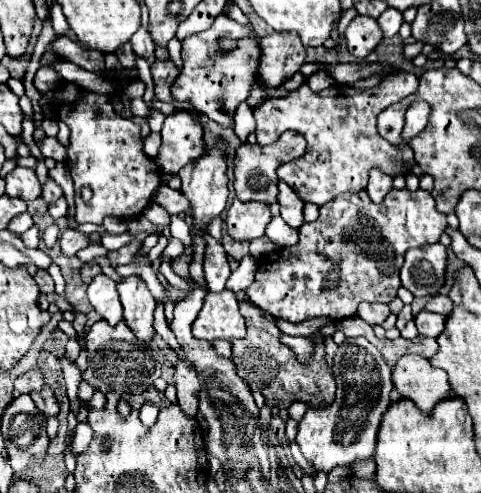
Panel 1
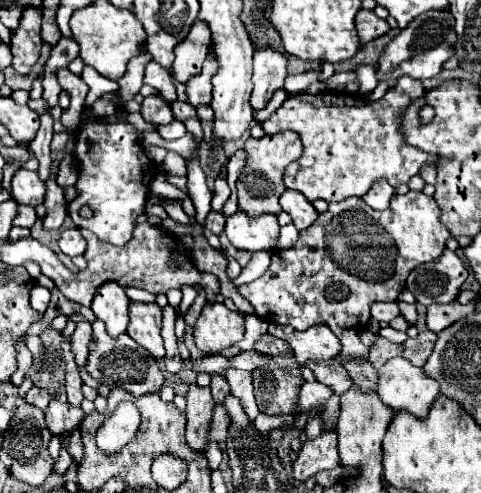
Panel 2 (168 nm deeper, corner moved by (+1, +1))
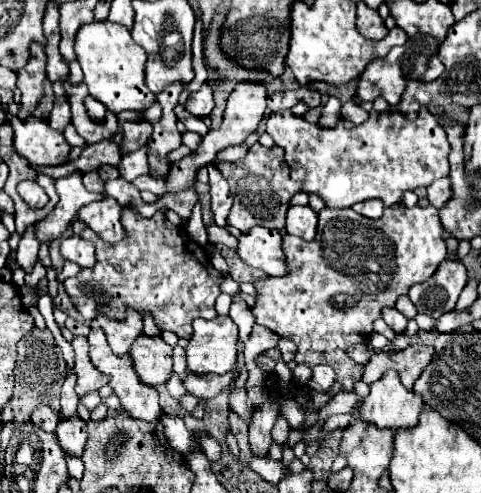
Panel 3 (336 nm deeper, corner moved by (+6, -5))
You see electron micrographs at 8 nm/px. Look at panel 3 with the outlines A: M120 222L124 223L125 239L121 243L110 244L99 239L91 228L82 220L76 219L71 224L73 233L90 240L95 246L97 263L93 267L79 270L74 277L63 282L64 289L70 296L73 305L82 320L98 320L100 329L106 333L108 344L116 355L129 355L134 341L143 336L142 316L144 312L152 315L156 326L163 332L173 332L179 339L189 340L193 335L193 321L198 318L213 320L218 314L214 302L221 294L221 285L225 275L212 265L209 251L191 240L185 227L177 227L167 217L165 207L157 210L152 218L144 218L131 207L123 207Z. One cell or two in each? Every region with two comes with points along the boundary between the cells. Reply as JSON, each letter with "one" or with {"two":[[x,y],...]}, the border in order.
{"A":{"two":[[140,313],[130,308],[126,312],[126,316],[120,320],[100,313],[96,318]]}}

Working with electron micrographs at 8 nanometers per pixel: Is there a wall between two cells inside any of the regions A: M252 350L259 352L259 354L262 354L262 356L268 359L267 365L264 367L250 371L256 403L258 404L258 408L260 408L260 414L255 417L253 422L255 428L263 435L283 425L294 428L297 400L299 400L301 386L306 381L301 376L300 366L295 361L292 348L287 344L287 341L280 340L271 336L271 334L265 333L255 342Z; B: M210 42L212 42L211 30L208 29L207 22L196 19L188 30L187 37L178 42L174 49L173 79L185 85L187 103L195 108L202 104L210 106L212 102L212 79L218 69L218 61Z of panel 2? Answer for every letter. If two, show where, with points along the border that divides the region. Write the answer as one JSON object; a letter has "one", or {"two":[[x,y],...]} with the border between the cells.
{"A":{"two":[[260,411],[269,415],[279,413],[292,413],[294,415]]},"B":{"two":[[209,46],[199,72],[184,84]]}}

